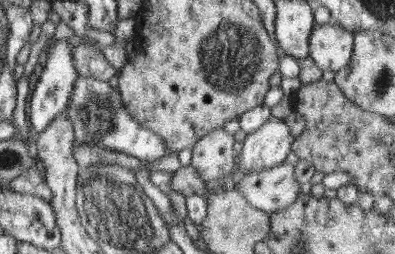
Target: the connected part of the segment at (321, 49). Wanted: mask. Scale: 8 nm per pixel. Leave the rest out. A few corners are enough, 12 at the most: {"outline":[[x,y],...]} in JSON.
{"outline":[[314,24],[309,57],[338,72],[353,58],[353,33]]}

